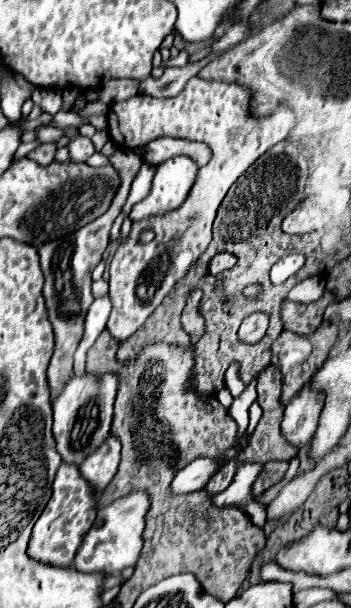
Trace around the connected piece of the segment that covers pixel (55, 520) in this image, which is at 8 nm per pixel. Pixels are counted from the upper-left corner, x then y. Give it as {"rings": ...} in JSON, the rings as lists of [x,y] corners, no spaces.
{"rings":[[[62,462],[62,466],[58,468],[58,474],[56,474],[56,480],[54,480],[52,498],[32,530],[28,554],[32,554],[32,558],[48,562],[48,564],[70,566],[74,562],[74,556],[76,556],[84,536],[92,528],[96,514],[98,514],[98,496],[94,494],[92,486],[82,478],[76,464]]]}

